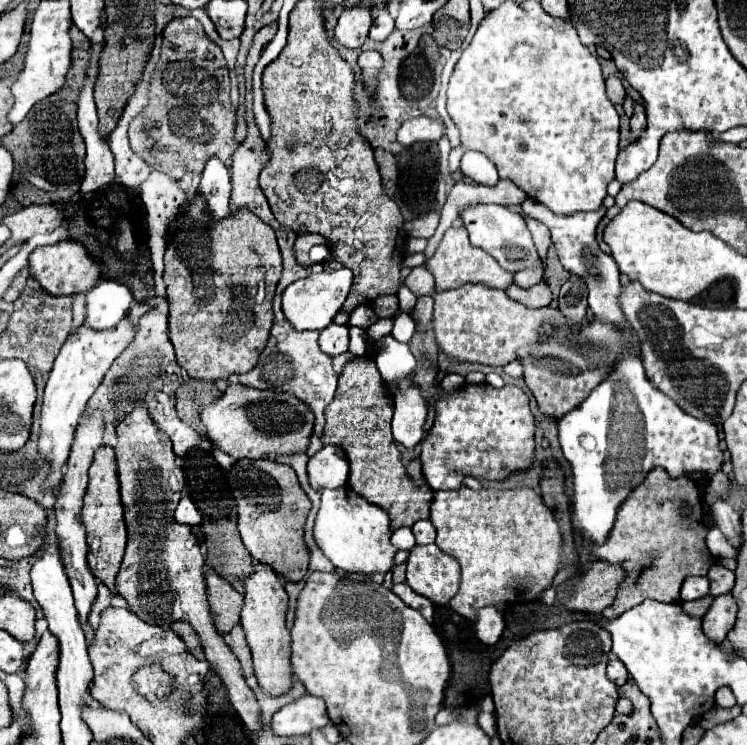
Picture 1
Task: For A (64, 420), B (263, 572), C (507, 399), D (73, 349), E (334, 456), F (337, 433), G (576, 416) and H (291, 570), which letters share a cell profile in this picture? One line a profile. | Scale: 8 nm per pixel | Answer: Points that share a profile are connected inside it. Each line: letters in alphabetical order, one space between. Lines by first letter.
A D
B
C
E
F
G
H

